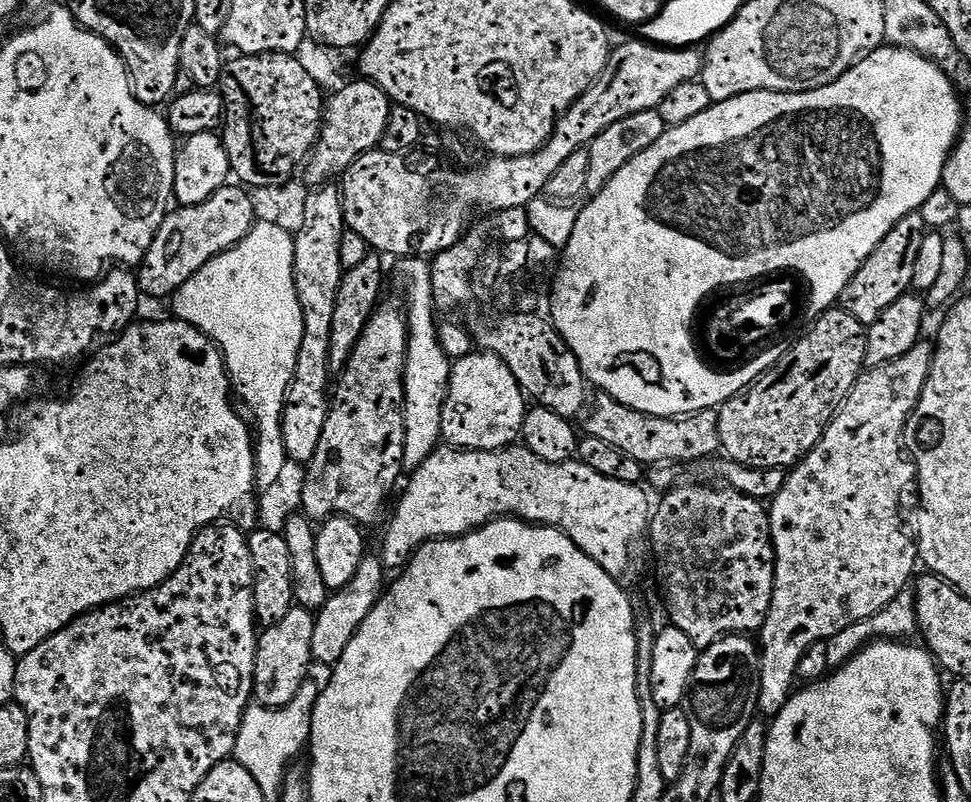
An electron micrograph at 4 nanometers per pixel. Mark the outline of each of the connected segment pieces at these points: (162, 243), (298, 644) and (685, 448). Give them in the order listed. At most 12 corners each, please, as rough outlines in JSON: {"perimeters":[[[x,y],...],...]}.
{"perimeters":[[[251,191],[169,211],[138,266],[171,297],[258,220]],[[294,606],[257,641],[253,693],[293,700],[310,674],[315,615]],[[600,394],[583,431],[640,465],[707,461],[720,413],[651,416]]]}

